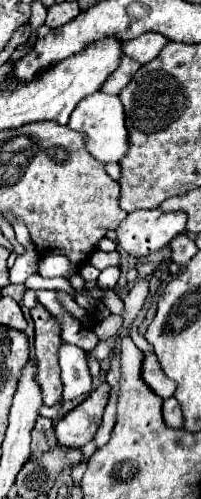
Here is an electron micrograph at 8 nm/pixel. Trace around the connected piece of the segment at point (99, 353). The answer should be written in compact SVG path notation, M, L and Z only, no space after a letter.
M112 337L112 339L106 339L106 341L98 341L98 345L94 347L94 351L90 351L90 355L96 357L98 361L108 359L108 357L112 355L114 347L116 347L116 339L118 339L118 337Z

